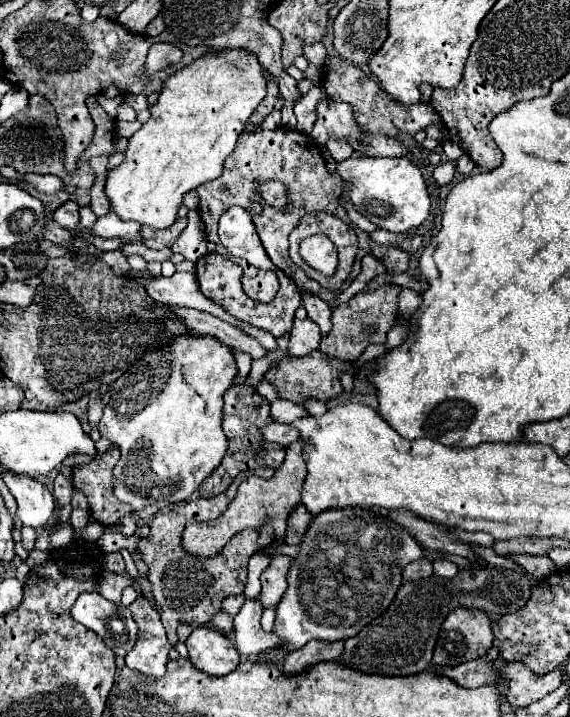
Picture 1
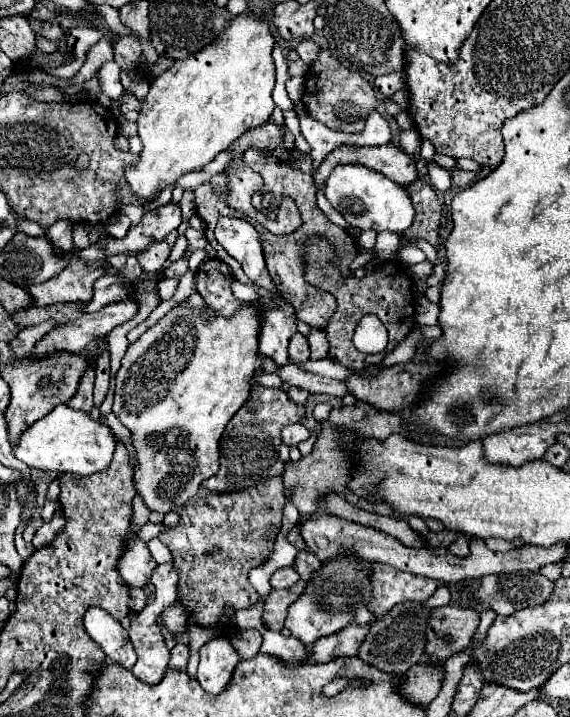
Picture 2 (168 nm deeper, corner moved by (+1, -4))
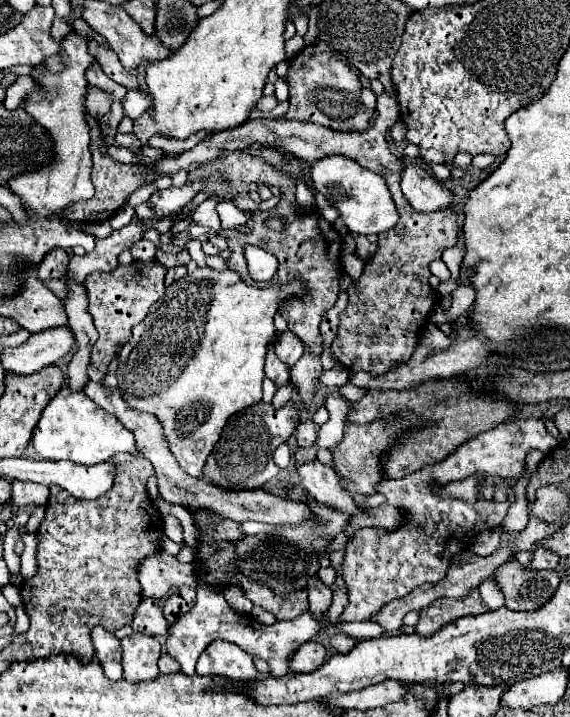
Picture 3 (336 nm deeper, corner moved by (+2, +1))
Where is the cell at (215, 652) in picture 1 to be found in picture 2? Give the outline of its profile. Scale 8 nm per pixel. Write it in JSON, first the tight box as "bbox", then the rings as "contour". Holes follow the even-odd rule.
{"bbox":[197,636,239,694],"contour":[[[225,636],[213,638],[199,650],[197,682],[209,694],[219,694],[229,684],[239,656]]]}

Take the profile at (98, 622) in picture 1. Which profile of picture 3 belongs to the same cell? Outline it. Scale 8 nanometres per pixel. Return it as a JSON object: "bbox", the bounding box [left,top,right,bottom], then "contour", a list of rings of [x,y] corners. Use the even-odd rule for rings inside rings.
{"bbox":[92,627,122,681],"contour":[[[96,627],[92,631],[92,641],[96,647],[96,657],[104,669],[104,675],[110,681],[118,681],[122,679],[122,649],[120,649],[120,641],[114,637],[114,633]]]}

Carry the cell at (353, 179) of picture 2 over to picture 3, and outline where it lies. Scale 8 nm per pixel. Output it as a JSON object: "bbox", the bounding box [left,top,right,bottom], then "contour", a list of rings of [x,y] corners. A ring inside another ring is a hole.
{"bbox":[312,155,398,235],"contour":[[[332,155],[316,161],[312,165],[312,185],[318,193],[322,193],[330,201],[330,205],[338,209],[340,217],[344,219],[346,227],[352,233],[378,235],[392,229],[398,223],[398,211],[394,207],[394,201],[390,197],[384,179],[378,173],[364,169],[362,165],[344,155]]]}

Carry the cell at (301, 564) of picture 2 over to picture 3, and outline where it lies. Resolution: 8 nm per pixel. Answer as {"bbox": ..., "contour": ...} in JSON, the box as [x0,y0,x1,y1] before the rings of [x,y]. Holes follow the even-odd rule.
{"bbox":[308,577,332,617],"contour":[[[314,577],[312,581],[308,581],[308,599],[312,617],[322,617],[332,605],[332,591],[324,583],[320,583],[318,577]]]}

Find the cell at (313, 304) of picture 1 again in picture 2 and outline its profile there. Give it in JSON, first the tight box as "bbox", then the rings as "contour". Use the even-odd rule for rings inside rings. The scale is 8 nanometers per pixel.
{"bbox":[307,326,329,360],"contour":[[[311,326],[311,332],[309,332],[307,340],[311,344],[311,358],[313,360],[319,360],[319,358],[325,358],[327,356],[329,342],[327,342],[327,336],[325,336],[325,330],[323,328],[313,328]]]}

